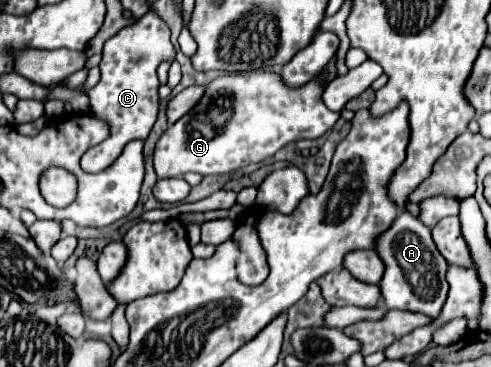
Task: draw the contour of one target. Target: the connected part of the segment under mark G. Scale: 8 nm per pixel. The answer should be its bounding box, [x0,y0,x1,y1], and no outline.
[155,70,339,178]

